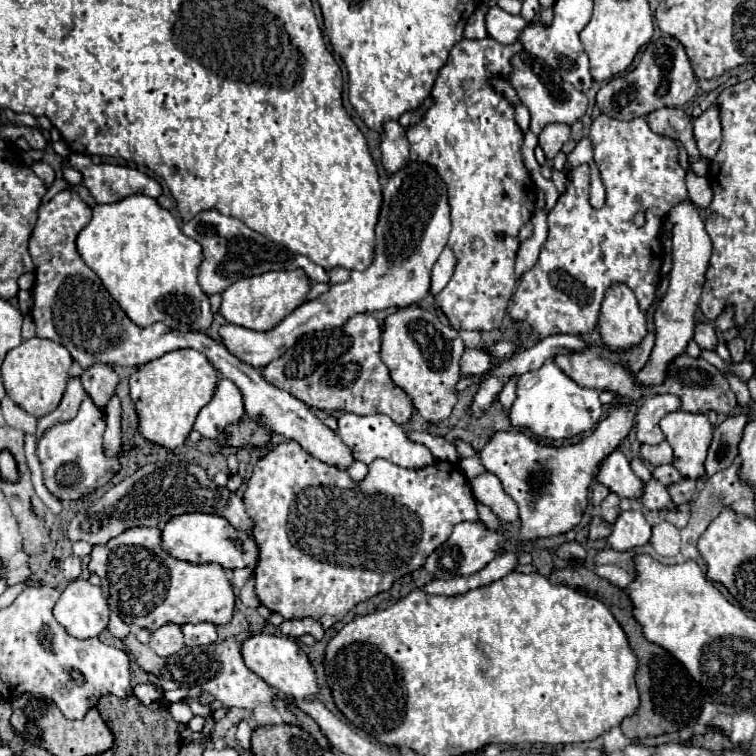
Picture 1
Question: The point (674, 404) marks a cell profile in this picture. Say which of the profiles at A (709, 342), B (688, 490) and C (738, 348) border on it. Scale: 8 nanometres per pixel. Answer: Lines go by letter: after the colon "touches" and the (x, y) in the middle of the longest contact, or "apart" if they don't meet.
A: apart
B: apart
C: apart

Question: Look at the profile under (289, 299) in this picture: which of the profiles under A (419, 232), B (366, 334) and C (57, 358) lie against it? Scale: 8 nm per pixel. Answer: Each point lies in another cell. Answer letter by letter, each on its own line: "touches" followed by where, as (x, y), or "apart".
A: touches (269, 329)
B: apart
C: apart

